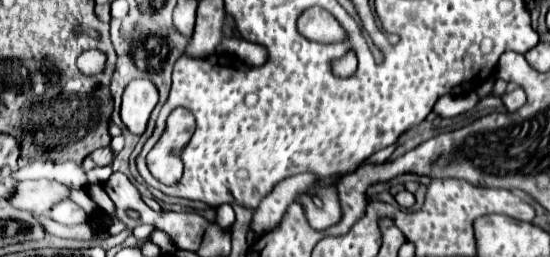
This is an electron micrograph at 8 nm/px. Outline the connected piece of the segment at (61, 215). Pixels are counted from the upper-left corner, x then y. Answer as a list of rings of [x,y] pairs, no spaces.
[[[64,199],[60,203],[56,203],[52,209],[50,209],[50,217],[62,225],[80,225],[88,219],[86,211],[80,209],[76,203]]]

